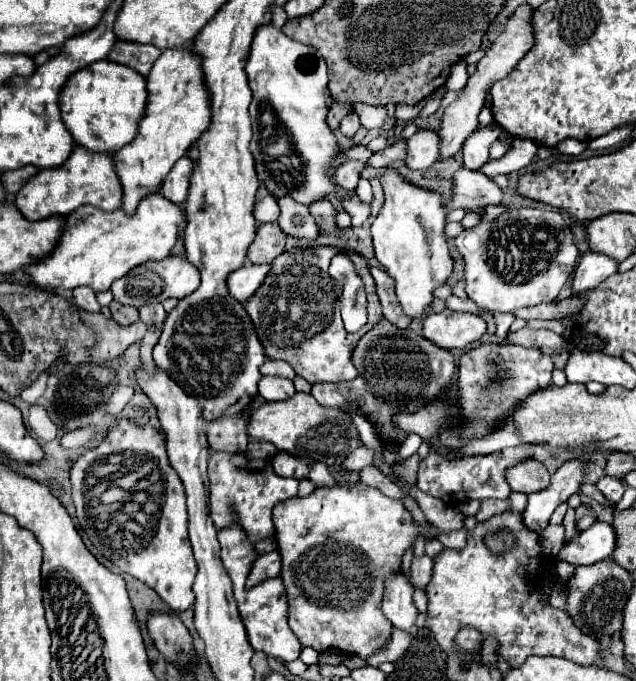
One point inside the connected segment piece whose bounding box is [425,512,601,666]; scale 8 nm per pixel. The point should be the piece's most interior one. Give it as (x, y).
(469, 587)

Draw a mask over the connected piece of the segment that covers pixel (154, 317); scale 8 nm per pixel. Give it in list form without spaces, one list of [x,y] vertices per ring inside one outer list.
[[[161,303],[146,304],[139,309],[140,320],[149,325],[161,324],[165,321],[167,313]]]

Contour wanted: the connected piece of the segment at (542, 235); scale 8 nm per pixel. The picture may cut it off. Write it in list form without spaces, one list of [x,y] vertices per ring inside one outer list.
[[[523,208],[501,214],[489,224],[477,224],[455,240],[457,252],[465,260],[465,292],[469,300],[473,300],[479,308],[489,312],[511,312],[515,308],[537,306],[543,302],[553,302],[569,276],[573,274],[575,260],[579,256],[577,246],[573,244],[573,234],[567,218],[557,210],[539,210],[539,208]]]

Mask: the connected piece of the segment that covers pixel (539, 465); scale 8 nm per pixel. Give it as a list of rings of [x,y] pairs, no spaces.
[[[527,458],[523,462],[517,462],[511,466],[505,474],[509,486],[513,492],[521,494],[531,494],[537,490],[543,490],[549,486],[549,472],[545,470],[543,462],[535,458]]]

